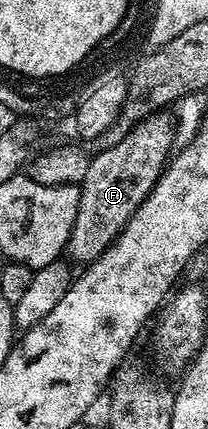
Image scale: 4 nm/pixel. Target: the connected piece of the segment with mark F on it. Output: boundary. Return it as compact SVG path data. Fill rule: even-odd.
M141 119L114 146L102 148L89 159L86 178L78 186L80 201L74 226L70 230L67 255L87 266L98 259L124 228L126 222L148 197L156 179L164 171L174 136L171 123L164 120Z

